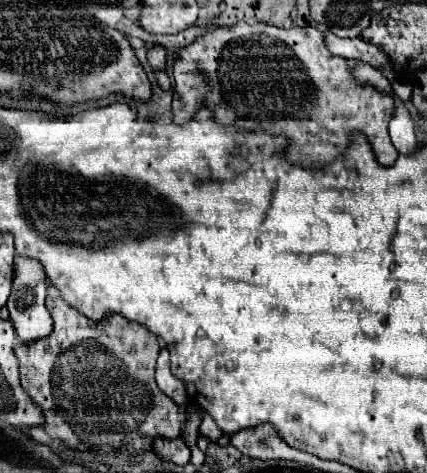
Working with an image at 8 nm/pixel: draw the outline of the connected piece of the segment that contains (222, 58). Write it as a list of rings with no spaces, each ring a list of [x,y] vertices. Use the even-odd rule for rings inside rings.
[[[237,22],[233,26],[219,26],[211,32],[207,32],[205,36],[197,38],[193,44],[185,46],[179,50],[179,58],[175,58],[175,66],[173,66],[173,78],[175,78],[175,92],[173,92],[173,122],[177,124],[185,124],[191,120],[191,116],[201,108],[201,106],[207,106],[215,120],[219,124],[231,124],[231,126],[239,126],[239,128],[247,128],[247,130],[255,130],[255,126],[263,128],[265,132],[269,134],[281,134],[281,136],[287,136],[289,138],[289,148],[287,148],[287,160],[295,162],[295,164],[301,164],[301,166],[323,166],[323,164],[329,164],[333,162],[339,154],[343,154],[343,150],[347,148],[349,144],[349,138],[351,134],[355,132],[363,132],[373,150],[375,150],[375,156],[379,160],[379,164],[383,166],[389,166],[395,162],[397,158],[397,150],[393,148],[391,140],[389,140],[389,132],[387,132],[387,124],[393,116],[393,110],[395,110],[395,104],[393,104],[393,98],[385,92],[379,92],[377,88],[373,88],[371,84],[363,84],[355,80],[355,76],[351,74],[349,66],[347,66],[347,60],[341,58],[341,56],[333,56],[327,46],[325,46],[325,40],[323,40],[323,32],[317,30],[317,28],[299,28],[299,26],[293,26],[289,30],[285,28],[275,28],[275,26],[267,26],[267,24],[261,24],[261,22]]]

